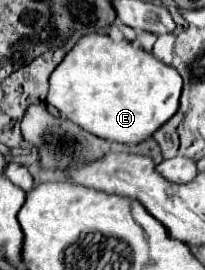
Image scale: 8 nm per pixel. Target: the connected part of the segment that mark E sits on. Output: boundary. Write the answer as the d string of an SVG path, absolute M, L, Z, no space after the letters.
M87 34L53 70L49 84L51 86L47 92L47 104L55 106L67 120L97 138L135 146L151 138L153 132L159 130L177 112L183 80L171 66L159 62L151 52L145 52L129 40L113 42L109 36L103 34Z

